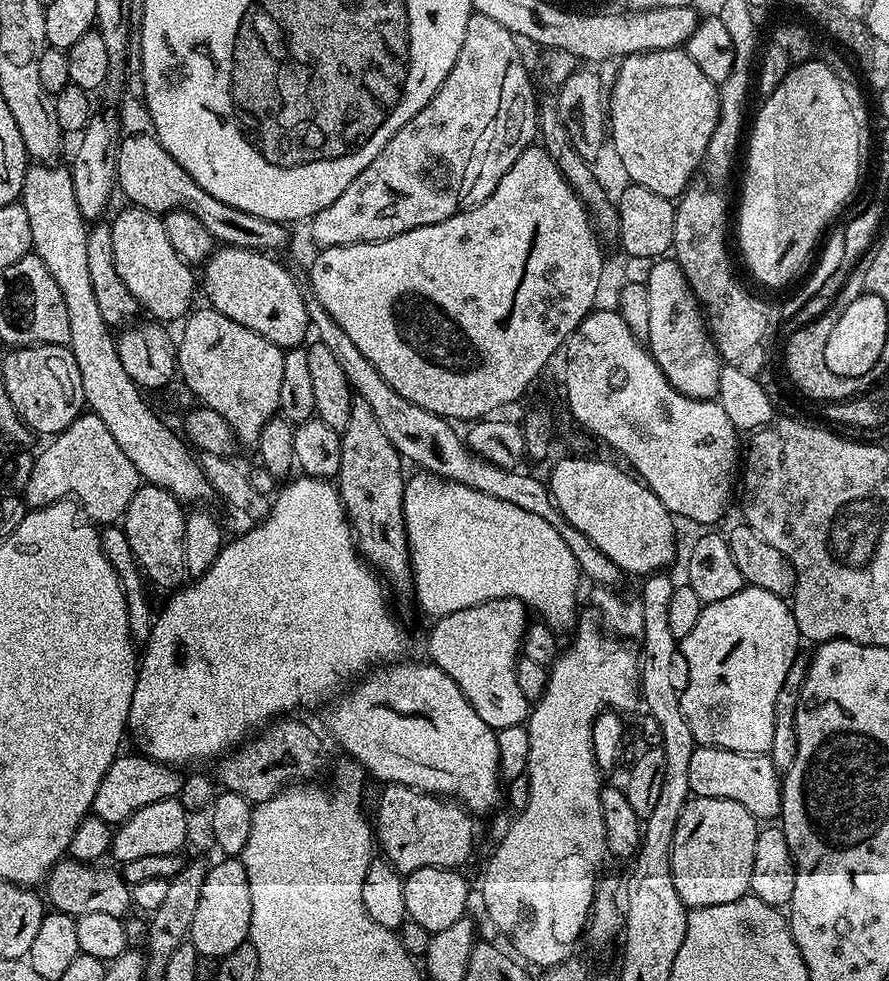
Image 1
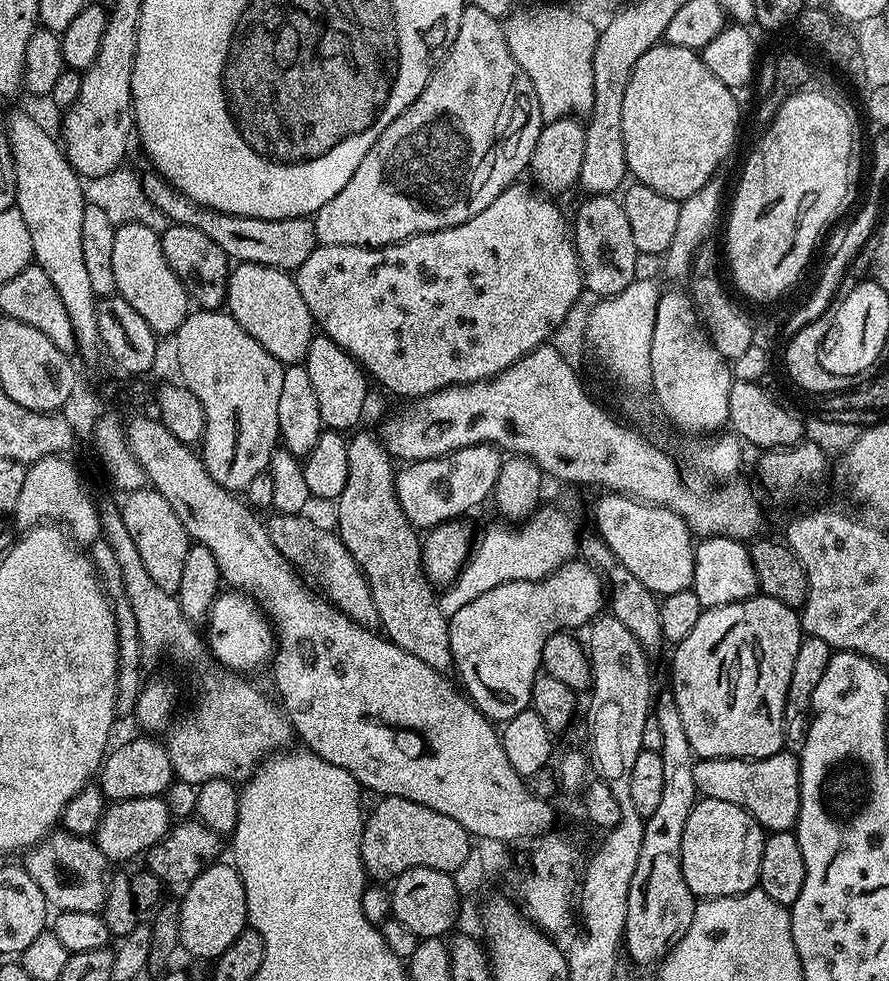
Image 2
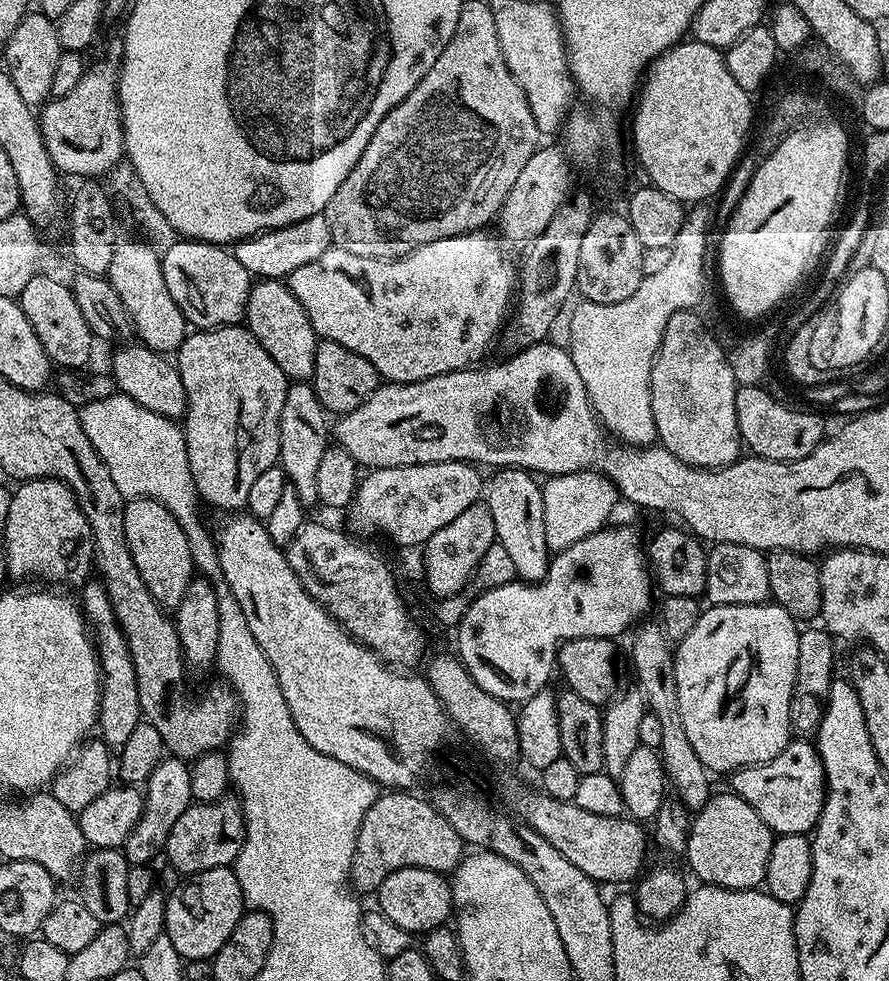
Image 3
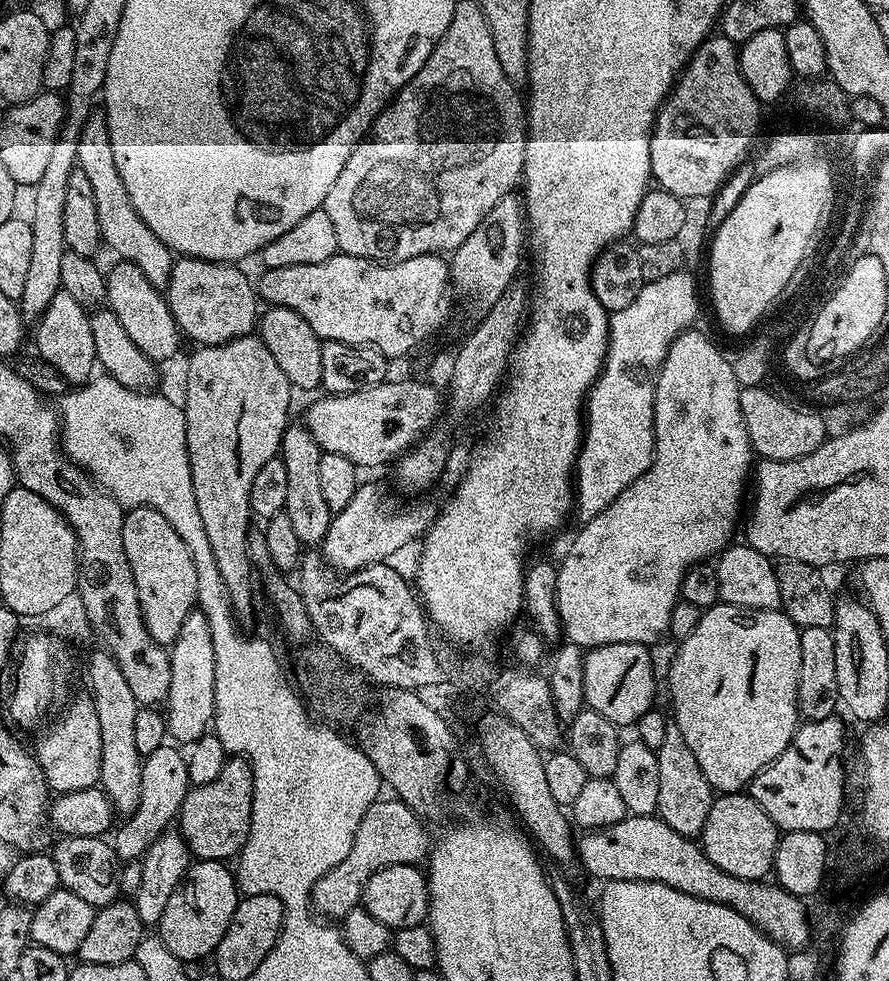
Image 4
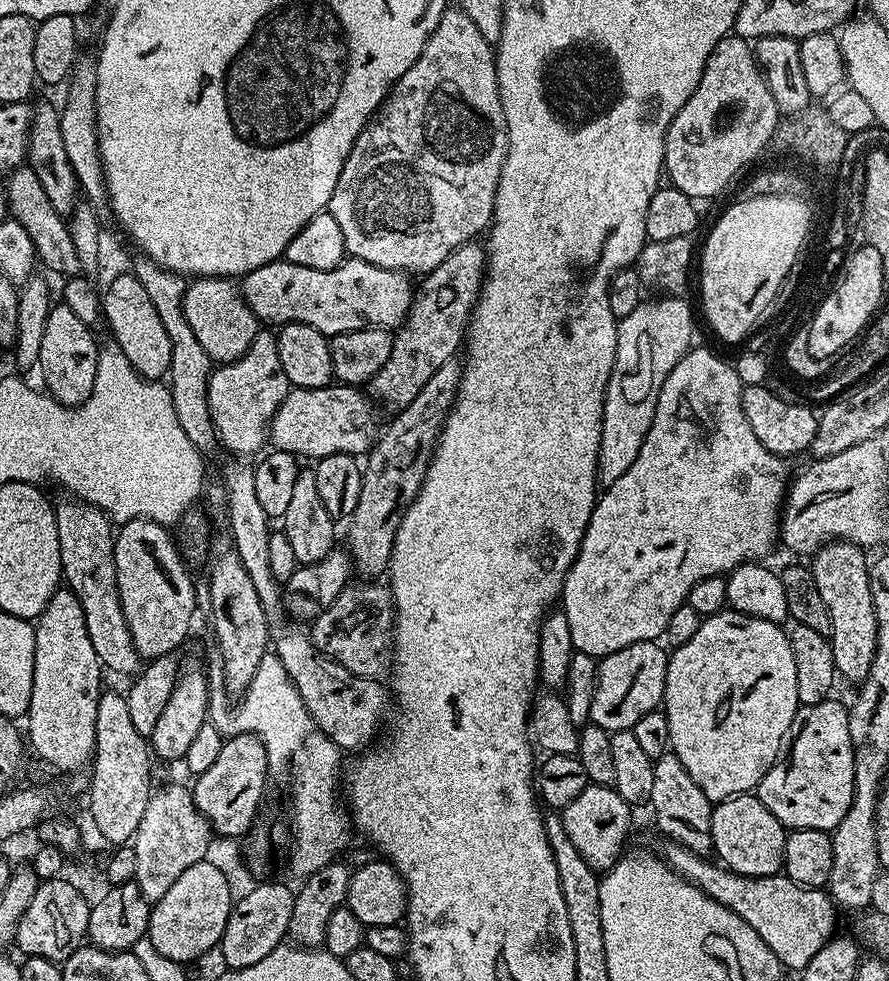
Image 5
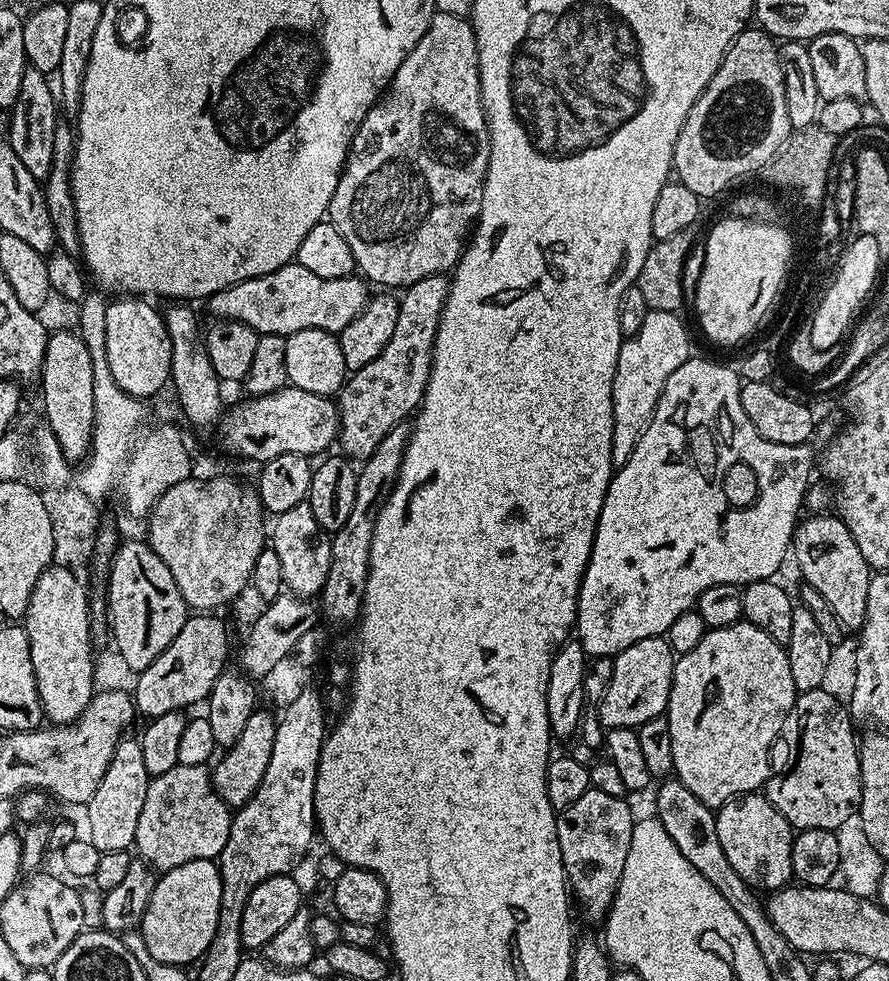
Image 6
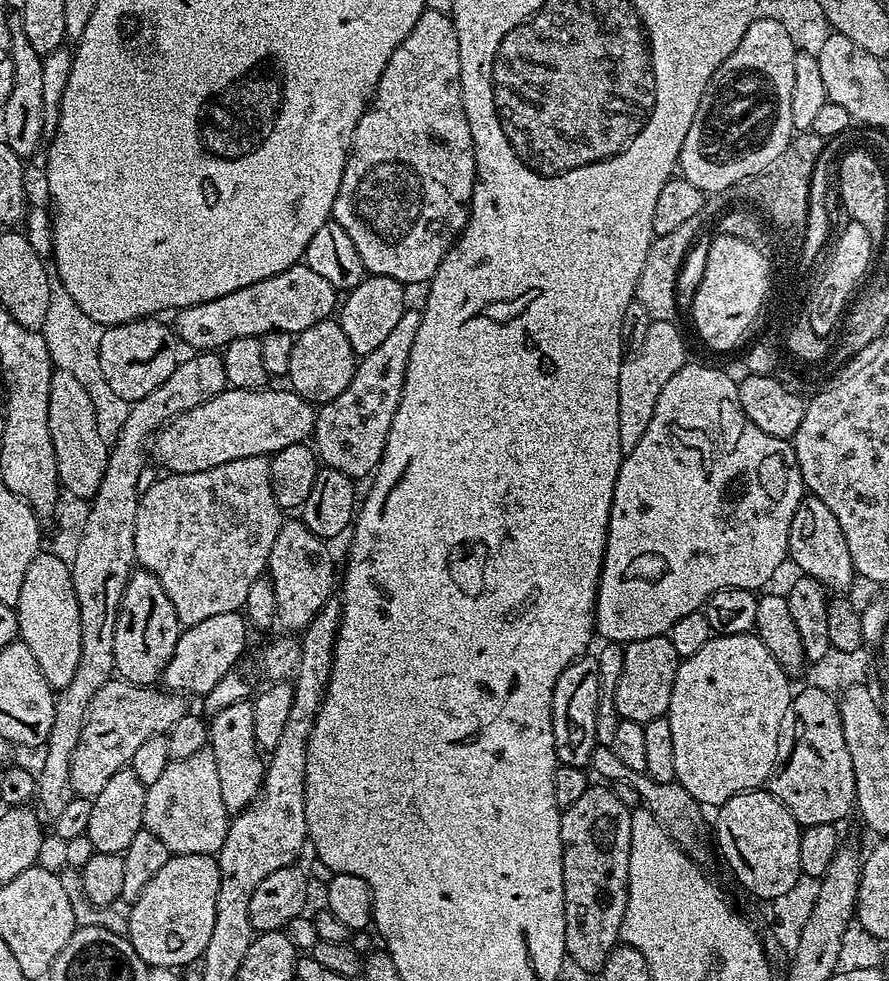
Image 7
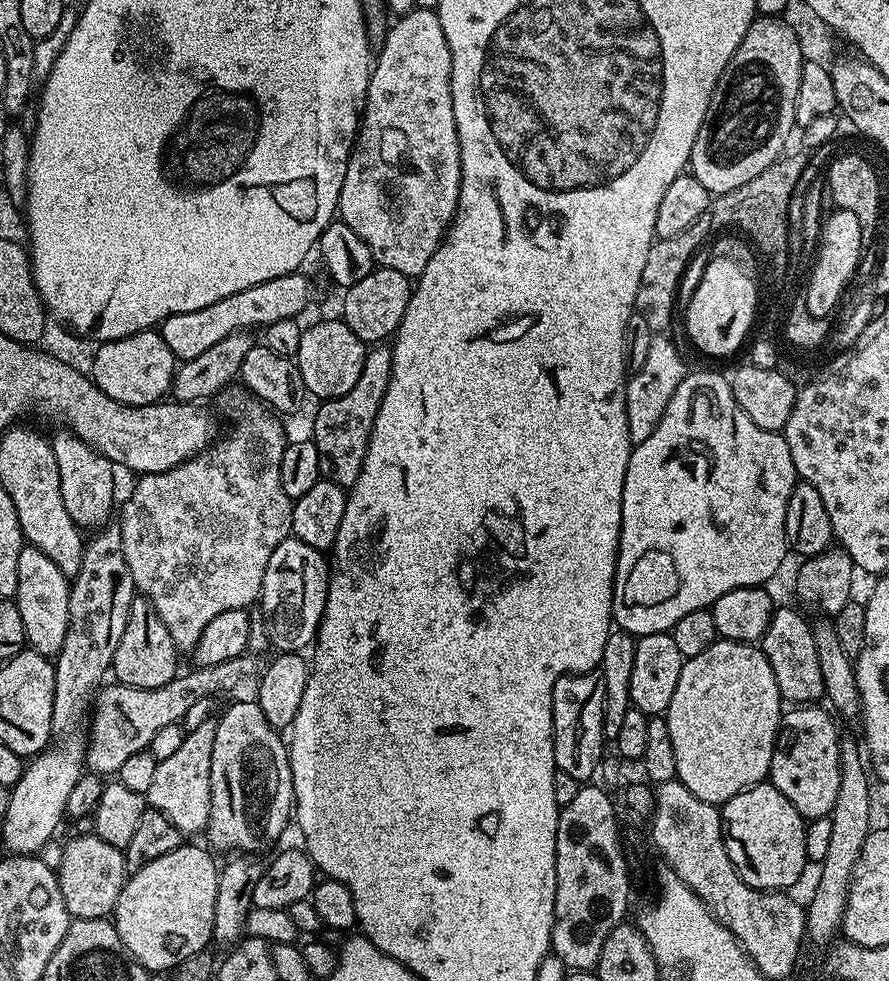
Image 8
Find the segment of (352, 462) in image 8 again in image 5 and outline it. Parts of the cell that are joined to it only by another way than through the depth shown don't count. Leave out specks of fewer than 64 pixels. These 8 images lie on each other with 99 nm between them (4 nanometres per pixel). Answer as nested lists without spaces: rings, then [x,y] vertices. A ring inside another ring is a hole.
[[[469,242],[458,246],[446,262],[434,266],[434,270],[423,277],[415,289],[412,305],[403,324],[395,329],[390,358],[386,366],[368,381],[366,392],[373,401],[385,404],[391,410],[410,406],[418,398],[418,390],[430,382],[430,377],[447,360],[461,351],[462,341],[468,331],[468,319],[480,296],[486,271],[486,248],[483,243]]]

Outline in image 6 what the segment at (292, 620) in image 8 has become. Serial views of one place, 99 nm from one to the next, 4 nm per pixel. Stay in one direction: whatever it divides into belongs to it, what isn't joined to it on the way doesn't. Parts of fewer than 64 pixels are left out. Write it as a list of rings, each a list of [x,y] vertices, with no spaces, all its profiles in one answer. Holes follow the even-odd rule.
[[[305,502],[294,506],[294,510],[286,510],[280,516],[275,517],[274,523],[270,528],[270,546],[274,554],[282,561],[282,578],[284,587],[293,596],[305,598],[315,597],[324,588],[326,574],[330,574],[330,554],[332,553],[332,542],[329,533],[318,526],[310,506]]]

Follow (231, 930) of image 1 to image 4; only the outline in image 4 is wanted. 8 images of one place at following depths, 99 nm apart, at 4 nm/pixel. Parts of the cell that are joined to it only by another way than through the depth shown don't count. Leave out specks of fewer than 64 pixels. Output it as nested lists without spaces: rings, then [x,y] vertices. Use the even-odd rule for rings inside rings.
[[[196,860],[166,902],[166,911],[162,913],[158,925],[158,935],[170,954],[177,956],[181,962],[200,962],[203,961],[203,956],[211,957],[218,942],[222,942],[222,934],[226,934],[226,926],[230,926],[230,918],[234,918],[234,910],[242,896],[236,886],[233,869],[228,867],[227,863],[219,860]]]

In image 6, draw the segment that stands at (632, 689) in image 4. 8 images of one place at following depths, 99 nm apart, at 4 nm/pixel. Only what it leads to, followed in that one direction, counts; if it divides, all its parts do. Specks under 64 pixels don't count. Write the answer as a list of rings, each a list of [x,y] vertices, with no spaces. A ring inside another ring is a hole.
[[[664,636],[642,638],[642,642],[634,642],[619,652],[612,660],[612,673],[598,705],[600,722],[605,729],[637,729],[650,722],[650,718],[665,715],[676,662],[677,657]]]

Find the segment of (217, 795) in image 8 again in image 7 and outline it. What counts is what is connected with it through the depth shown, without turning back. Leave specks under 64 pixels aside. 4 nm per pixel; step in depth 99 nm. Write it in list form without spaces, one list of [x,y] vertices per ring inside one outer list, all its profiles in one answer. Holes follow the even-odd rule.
[[[248,700],[234,702],[234,706],[226,706],[226,710],[211,717],[208,743],[214,754],[214,762],[218,762],[218,783],[222,786],[222,802],[228,813],[241,812],[260,792],[266,767],[262,749],[254,738],[254,710],[251,703]]]

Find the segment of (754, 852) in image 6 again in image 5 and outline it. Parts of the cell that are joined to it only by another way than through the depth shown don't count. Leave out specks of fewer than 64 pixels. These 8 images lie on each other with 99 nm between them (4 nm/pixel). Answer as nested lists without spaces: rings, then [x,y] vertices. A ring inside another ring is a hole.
[[[754,794],[732,796],[721,800],[712,809],[712,847],[719,863],[743,876],[775,876],[784,867],[783,824],[762,806]]]

